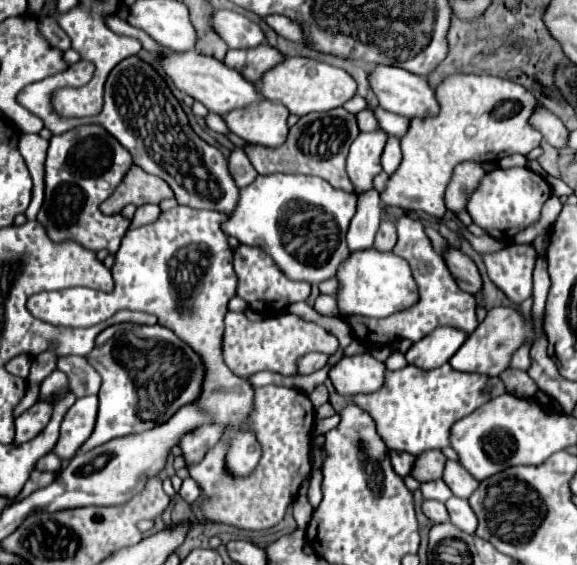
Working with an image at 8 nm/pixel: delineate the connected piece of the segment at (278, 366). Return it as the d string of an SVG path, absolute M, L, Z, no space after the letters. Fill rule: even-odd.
M242 311L226 313L226 329L222 339L224 363L236 375L252 375L256 371L274 371L282 375L298 373L298 359L306 353L320 351L332 355L338 349L338 339L320 325L292 313L280 313L260 321L250 321Z

